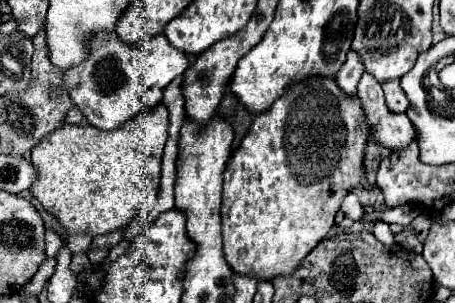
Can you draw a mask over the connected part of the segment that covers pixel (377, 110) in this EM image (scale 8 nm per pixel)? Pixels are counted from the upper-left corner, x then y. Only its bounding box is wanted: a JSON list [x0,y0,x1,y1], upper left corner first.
[357,74,415,152]

